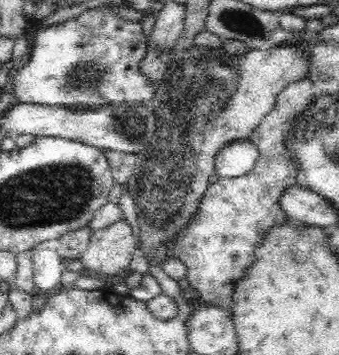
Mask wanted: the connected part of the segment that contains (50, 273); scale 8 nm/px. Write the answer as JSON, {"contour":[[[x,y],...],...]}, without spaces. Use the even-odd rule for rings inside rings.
{"contour":[[[38,247],[31,251],[34,251],[32,263],[34,266],[33,278],[36,293],[51,291],[51,289],[61,284],[61,275],[65,271],[62,259],[57,251],[39,250]]]}

